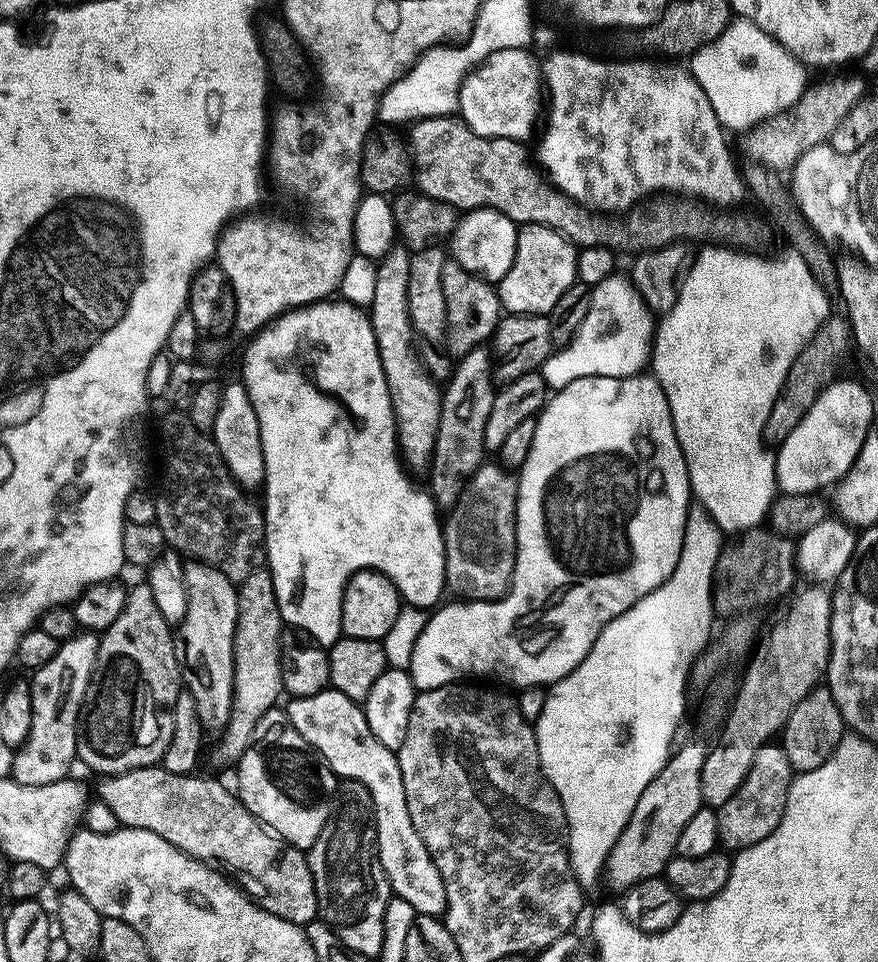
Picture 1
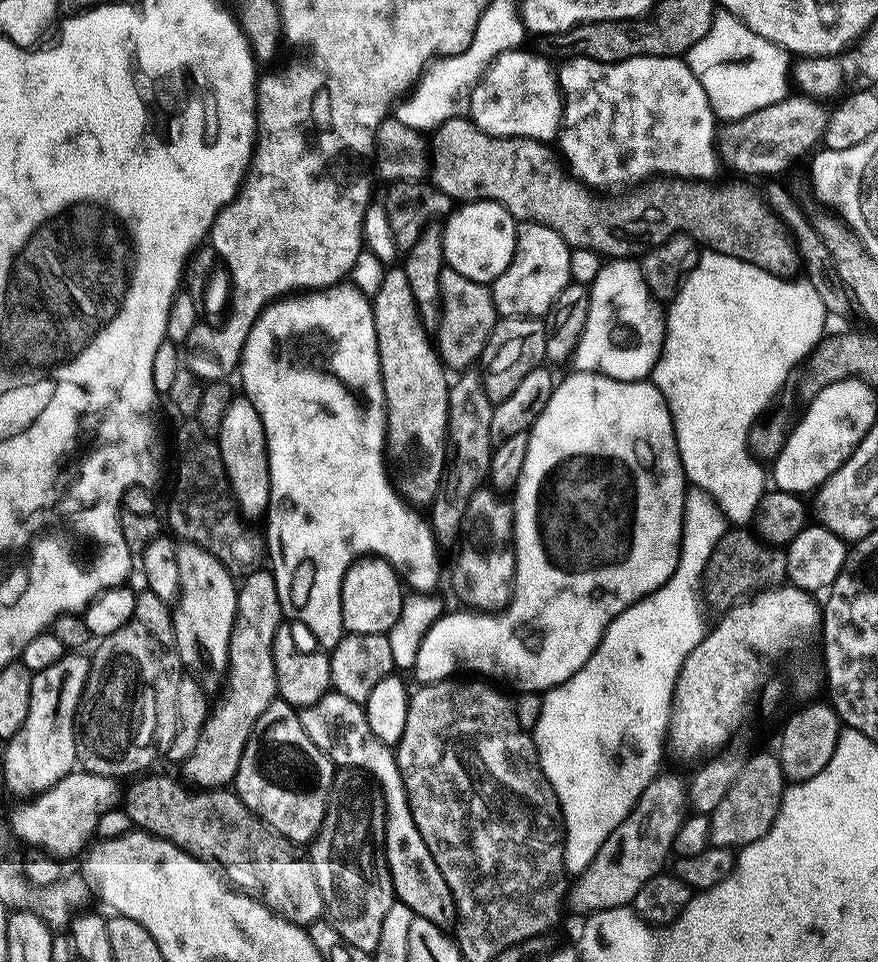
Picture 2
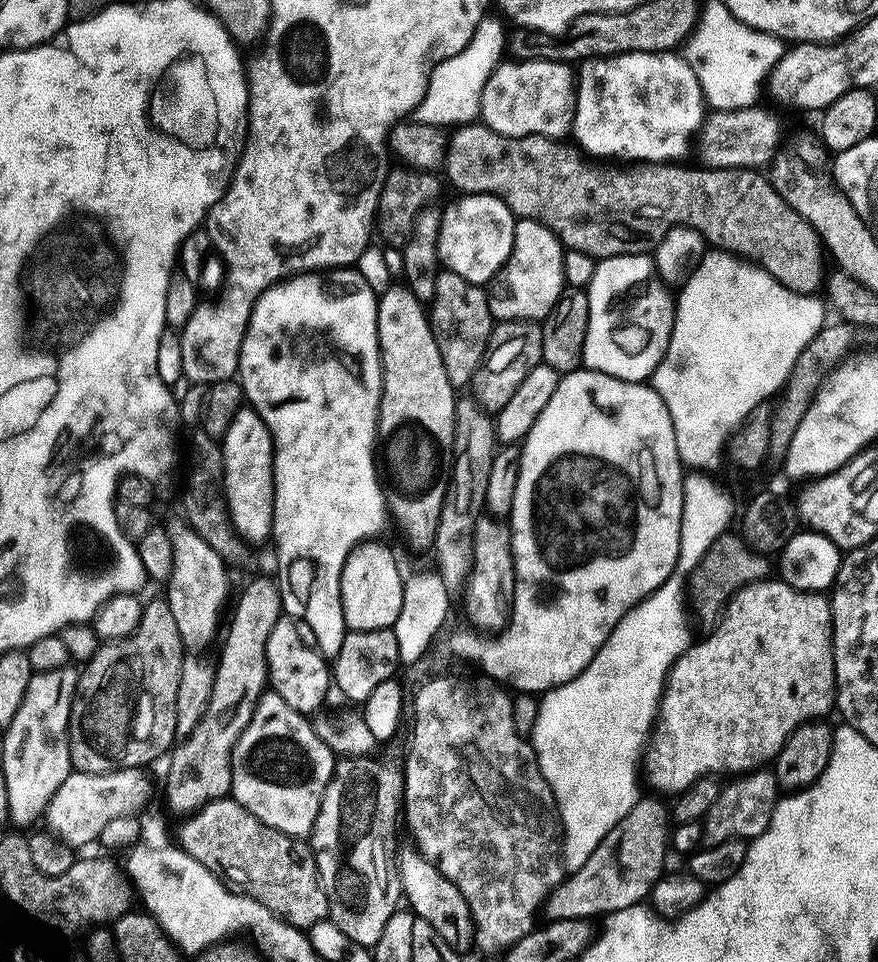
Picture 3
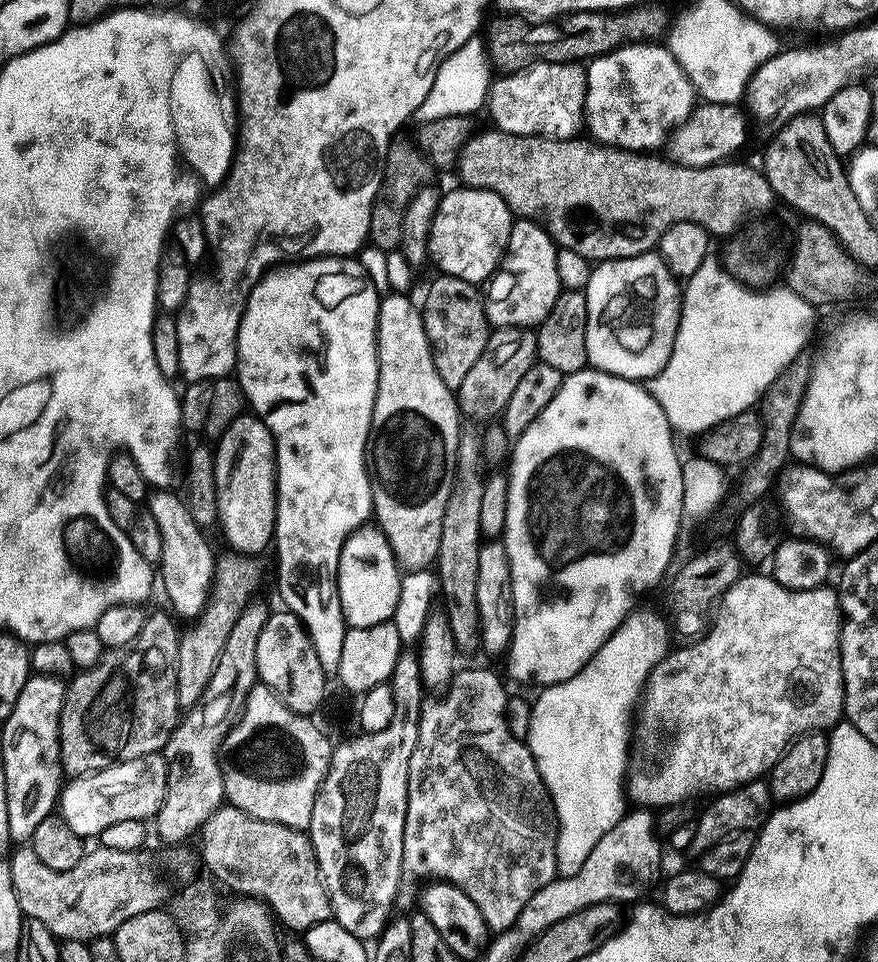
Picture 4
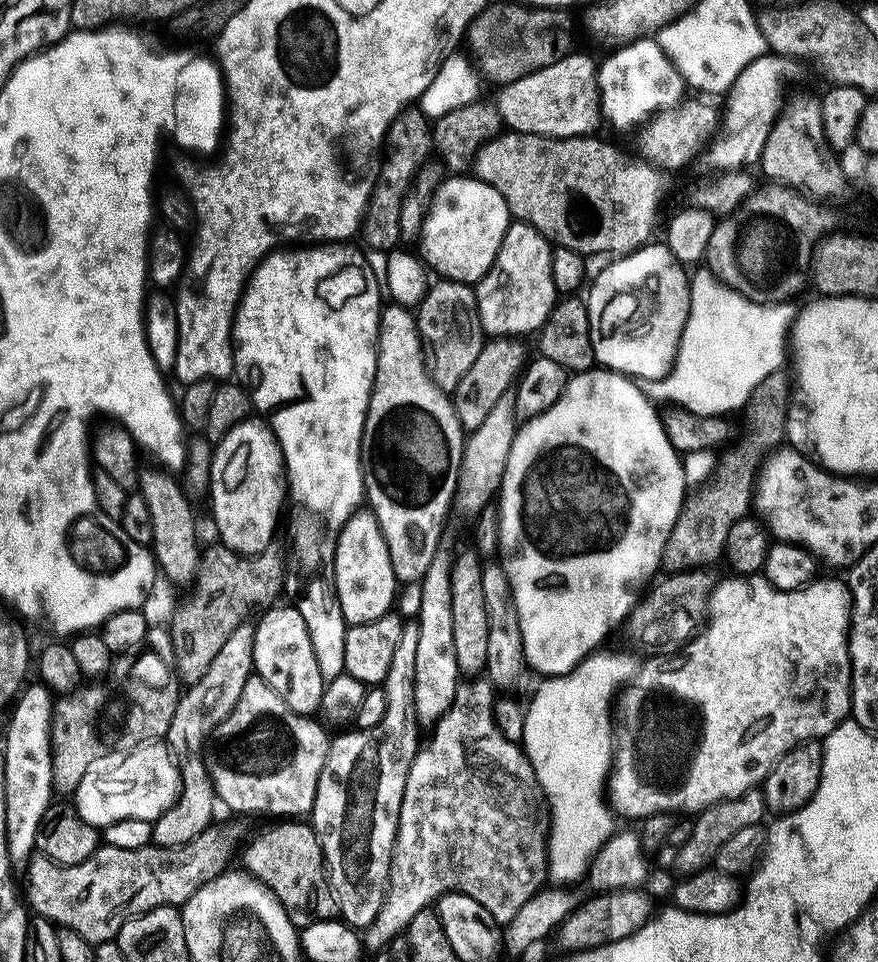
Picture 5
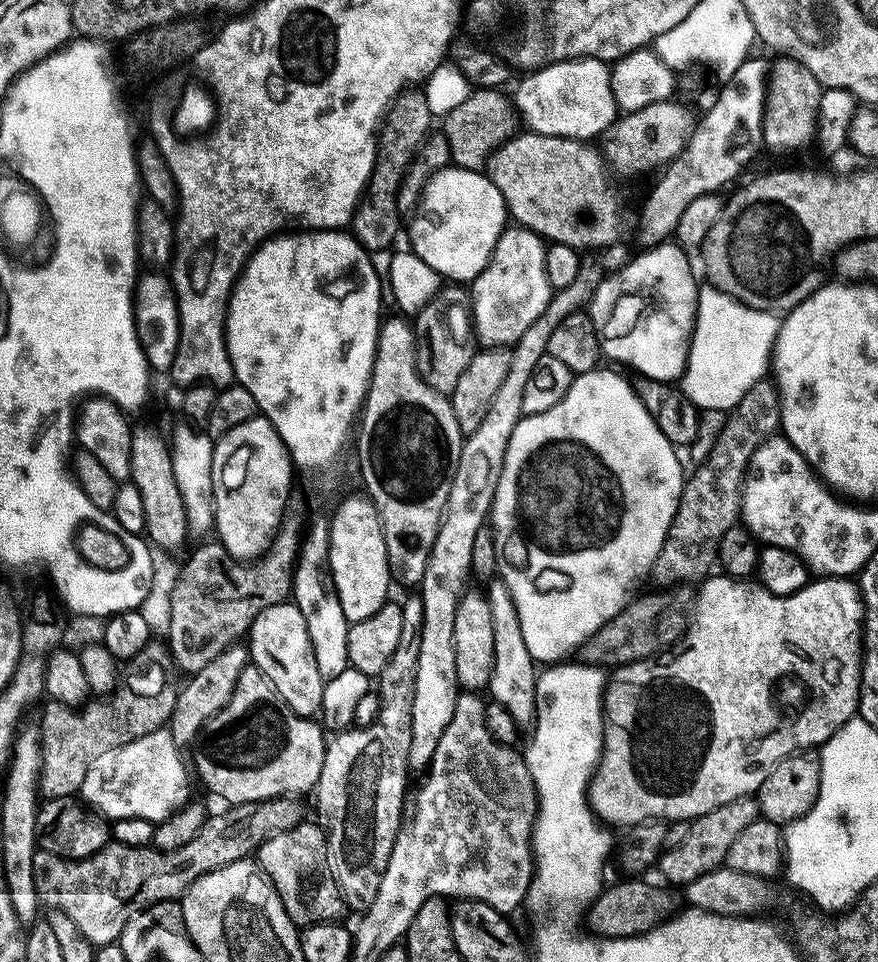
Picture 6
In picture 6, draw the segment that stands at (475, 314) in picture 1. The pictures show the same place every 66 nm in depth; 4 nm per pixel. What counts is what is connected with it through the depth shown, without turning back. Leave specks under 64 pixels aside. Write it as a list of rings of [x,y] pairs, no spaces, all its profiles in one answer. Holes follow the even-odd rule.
[[[444,286],[421,312],[415,313],[416,368],[436,392],[451,394],[458,378],[470,366],[470,358],[478,351],[476,330],[472,323],[470,296],[460,286]]]

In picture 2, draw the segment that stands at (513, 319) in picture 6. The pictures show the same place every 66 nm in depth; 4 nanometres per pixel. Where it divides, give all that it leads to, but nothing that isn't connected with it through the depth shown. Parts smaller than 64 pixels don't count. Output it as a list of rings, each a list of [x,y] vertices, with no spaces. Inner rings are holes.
[[[531,222],[521,223],[516,230],[516,253],[512,256],[510,266],[506,266],[506,270],[502,270],[502,274],[498,274],[498,278],[490,285],[492,301],[497,313],[504,318],[509,316],[547,317],[551,313],[552,304],[558,298],[558,294],[572,280],[571,257],[572,249],[568,247],[568,243],[554,230],[550,230],[550,226]]]

